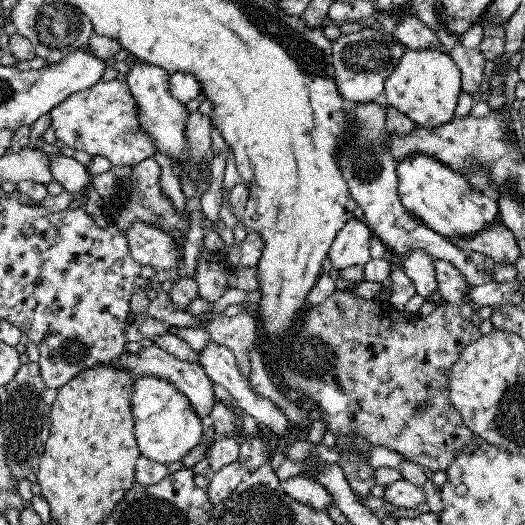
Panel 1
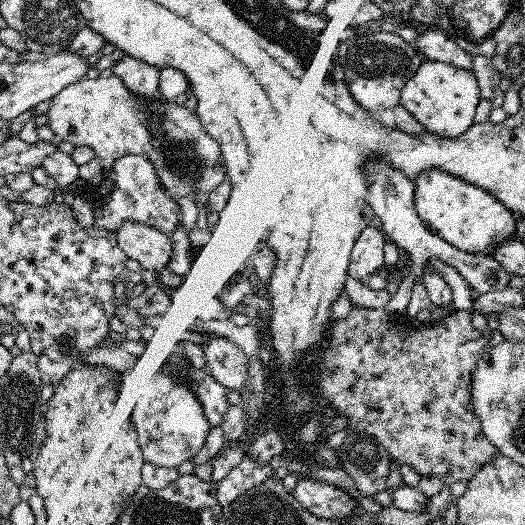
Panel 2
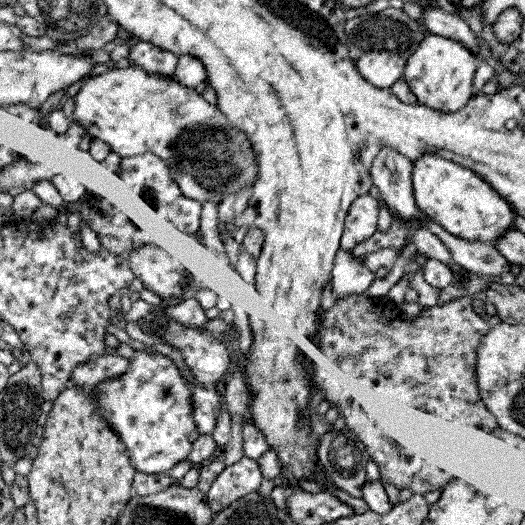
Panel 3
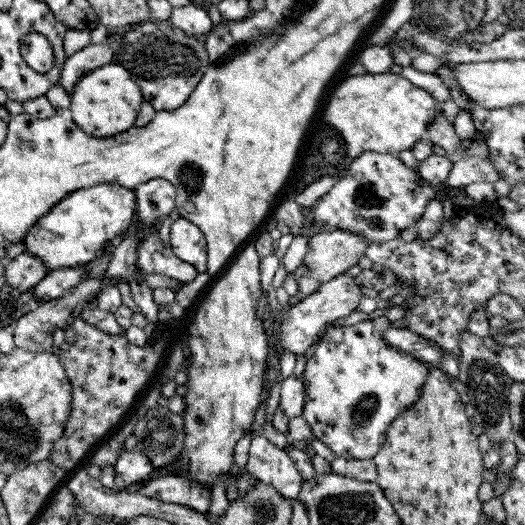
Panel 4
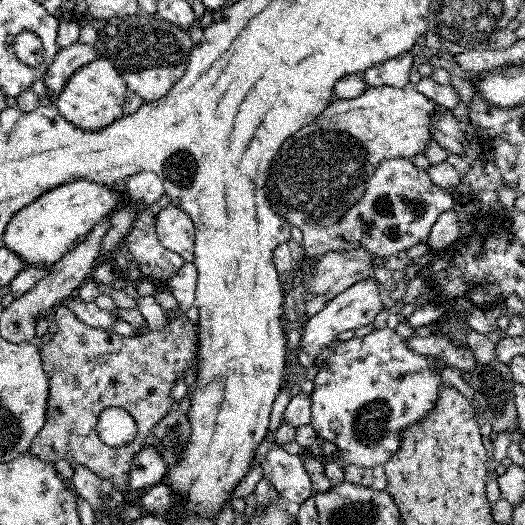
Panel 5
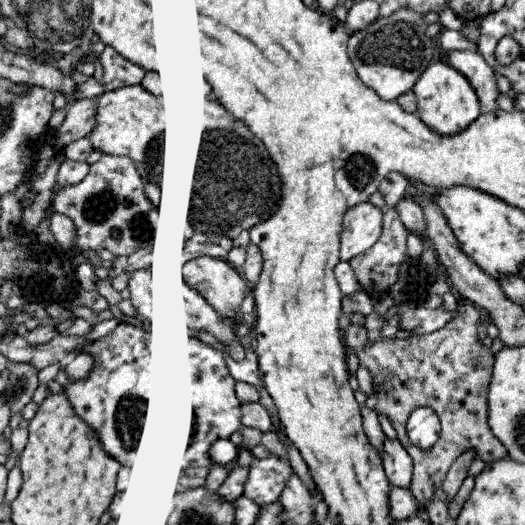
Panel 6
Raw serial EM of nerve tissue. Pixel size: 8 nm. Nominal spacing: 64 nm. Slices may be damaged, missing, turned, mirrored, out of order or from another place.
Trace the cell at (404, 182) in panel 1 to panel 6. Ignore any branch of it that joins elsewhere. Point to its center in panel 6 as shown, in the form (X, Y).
(500, 238)

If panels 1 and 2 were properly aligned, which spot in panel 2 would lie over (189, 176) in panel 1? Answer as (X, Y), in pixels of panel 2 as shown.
(175, 167)

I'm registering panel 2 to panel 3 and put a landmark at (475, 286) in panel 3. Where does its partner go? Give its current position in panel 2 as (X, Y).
(478, 305)

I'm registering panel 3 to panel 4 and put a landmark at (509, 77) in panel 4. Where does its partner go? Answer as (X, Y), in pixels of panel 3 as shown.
(14, 69)

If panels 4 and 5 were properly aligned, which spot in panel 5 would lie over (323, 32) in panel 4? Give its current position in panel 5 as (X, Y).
(304, 20)

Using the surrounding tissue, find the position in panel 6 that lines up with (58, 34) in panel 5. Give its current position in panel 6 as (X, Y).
(479, 35)

